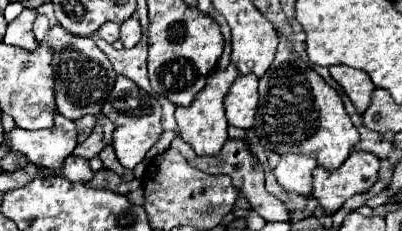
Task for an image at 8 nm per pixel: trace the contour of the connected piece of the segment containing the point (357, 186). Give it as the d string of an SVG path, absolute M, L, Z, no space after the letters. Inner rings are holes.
M353 150L335 172L317 166L313 172L313 196L327 214L333 214L347 198L371 190L377 182L379 166L381 164L375 154L361 150Z

